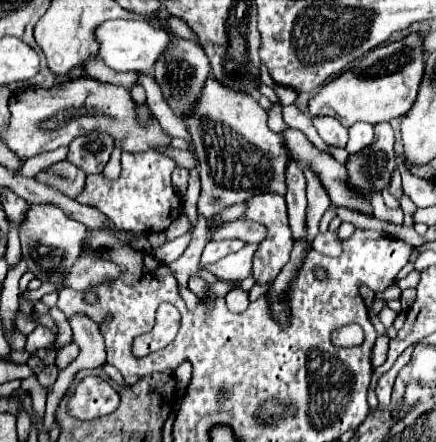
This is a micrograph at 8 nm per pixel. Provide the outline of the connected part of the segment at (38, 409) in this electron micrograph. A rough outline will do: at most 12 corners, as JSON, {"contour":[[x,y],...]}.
{"contour":[[35,376],[23,380],[21,388],[30,395],[36,415],[43,416],[47,390]]}

